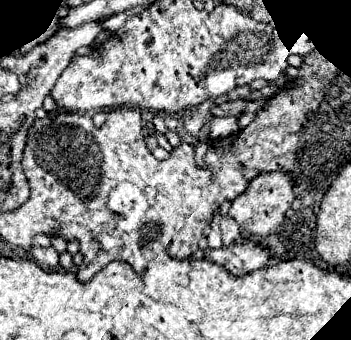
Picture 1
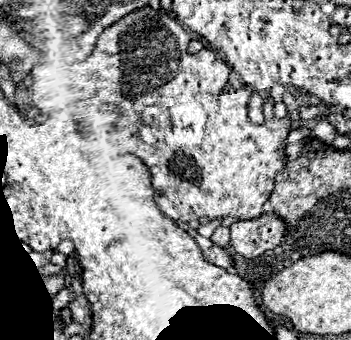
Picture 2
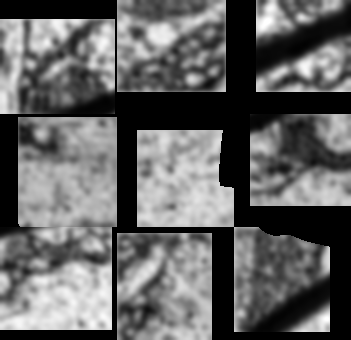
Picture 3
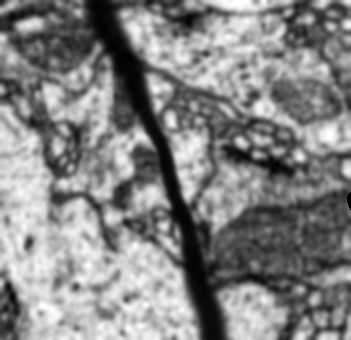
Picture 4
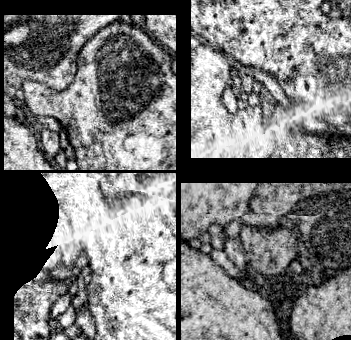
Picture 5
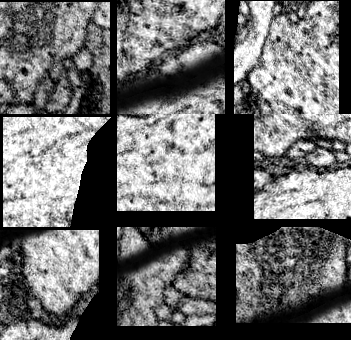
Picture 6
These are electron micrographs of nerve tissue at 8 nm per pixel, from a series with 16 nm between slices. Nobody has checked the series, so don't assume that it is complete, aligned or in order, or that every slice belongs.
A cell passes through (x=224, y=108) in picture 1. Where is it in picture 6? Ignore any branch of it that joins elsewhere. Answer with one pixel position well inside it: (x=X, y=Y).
(x=60, y=99)

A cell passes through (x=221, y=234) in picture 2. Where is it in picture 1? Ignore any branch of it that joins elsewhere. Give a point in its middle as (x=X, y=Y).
(x=230, y=227)

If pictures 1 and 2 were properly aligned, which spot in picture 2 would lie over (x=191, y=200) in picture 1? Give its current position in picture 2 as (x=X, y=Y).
(x=242, y=182)

